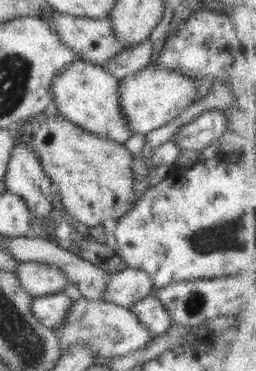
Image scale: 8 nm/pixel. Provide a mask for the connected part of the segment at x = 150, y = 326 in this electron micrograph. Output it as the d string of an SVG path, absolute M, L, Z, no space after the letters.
M152 295L137 301L137 304L133 305L130 310L137 315L139 323L153 335L160 335L175 324L169 311L157 297Z

